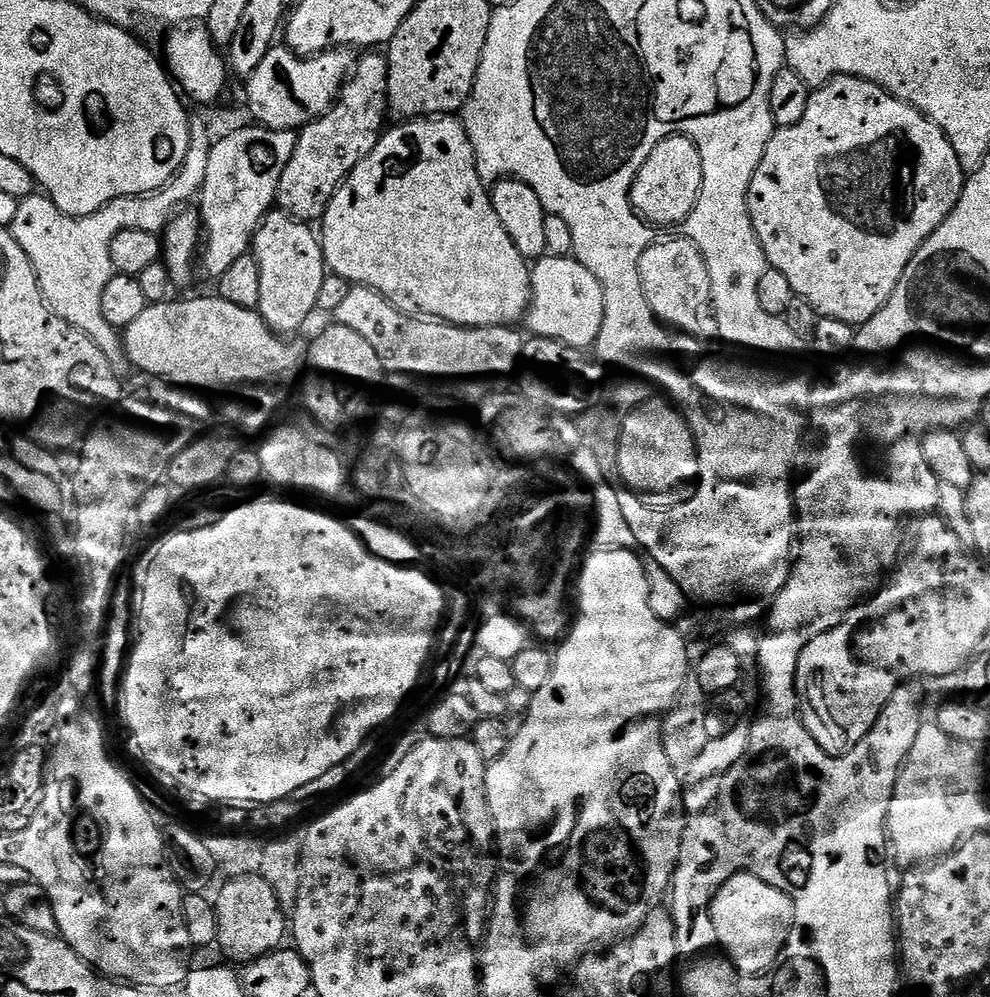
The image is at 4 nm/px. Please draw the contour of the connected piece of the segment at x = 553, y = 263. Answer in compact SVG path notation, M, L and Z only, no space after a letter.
M545 254L531 265L532 293L526 312L528 332L533 336L554 337L576 348L595 345L602 326L604 303L602 286L582 262L572 256Z

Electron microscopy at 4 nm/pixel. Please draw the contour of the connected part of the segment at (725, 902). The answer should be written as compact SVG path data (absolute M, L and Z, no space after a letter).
M751 870L734 873L712 899L712 921L717 945L721 949L724 947L722 952L728 963L736 967L736 970L743 976L758 976L775 969L776 961L788 945L795 917L796 901L781 888L774 886L771 880L766 880Z

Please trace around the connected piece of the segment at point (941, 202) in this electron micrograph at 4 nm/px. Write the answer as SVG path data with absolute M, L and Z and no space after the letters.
M834 75L819 87L811 89L806 110L800 120L773 131L748 187L750 222L754 222L754 234L758 234L765 261L771 267L782 270L782 275L790 282L795 295L806 298L806 302L810 302L812 309L820 316L838 318L856 326L872 316L887 300L918 245L948 216L965 179L966 170L961 166L958 154L954 154L954 146L950 146L944 131L919 108L900 100L882 85L872 81L856 76Z

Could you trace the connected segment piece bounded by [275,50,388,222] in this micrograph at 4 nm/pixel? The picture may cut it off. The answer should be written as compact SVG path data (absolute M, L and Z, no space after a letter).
M368 50L364 56L355 61L354 67L340 89L339 99L322 115L311 120L299 129L294 154L290 154L290 162L286 162L286 170L282 170L282 178L278 182L275 207L281 212L288 212L298 220L305 222L319 221L333 194L340 189L340 183L354 170L354 166L379 142L385 131L384 116L388 112L388 57L383 51Z

